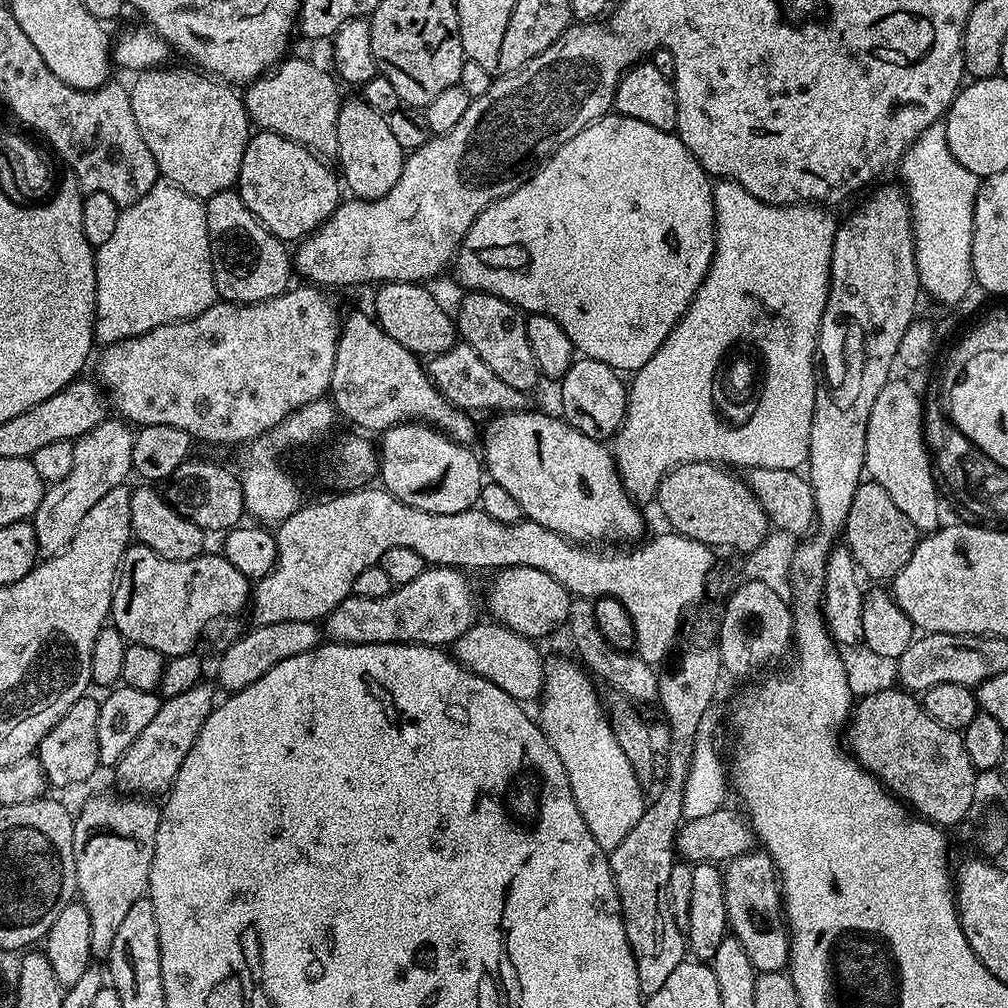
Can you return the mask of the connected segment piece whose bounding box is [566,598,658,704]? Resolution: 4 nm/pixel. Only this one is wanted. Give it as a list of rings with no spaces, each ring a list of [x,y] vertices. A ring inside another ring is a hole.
[[[576,598],[573,599],[568,615],[566,632],[572,635],[572,644],[576,647],[575,655],[579,663],[597,681],[605,680],[610,687],[616,688],[623,697],[642,704],[642,702],[653,703],[657,696],[658,672],[651,664],[645,660],[627,656],[624,652],[619,652],[610,641],[604,637],[604,632],[600,629],[600,624],[596,621],[596,608],[591,599]],[[632,659],[632,660],[631,660]],[[600,679],[600,680],[599,680]]]

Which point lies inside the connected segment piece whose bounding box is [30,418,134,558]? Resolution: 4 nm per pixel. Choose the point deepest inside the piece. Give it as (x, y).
(103, 457)

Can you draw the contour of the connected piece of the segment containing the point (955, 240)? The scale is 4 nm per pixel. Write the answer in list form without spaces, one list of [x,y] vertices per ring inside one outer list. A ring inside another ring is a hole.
[[[937,122],[904,152],[898,165],[899,179],[912,205],[912,237],[920,287],[942,304],[960,304],[974,288],[972,239],[974,202],[982,183],[950,154],[943,123]]]

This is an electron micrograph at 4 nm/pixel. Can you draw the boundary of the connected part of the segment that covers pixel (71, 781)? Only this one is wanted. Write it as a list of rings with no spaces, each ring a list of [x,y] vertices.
[[[85,694],[50,726],[46,738],[42,738],[38,755],[44,776],[48,779],[49,785],[56,788],[72,788],[75,784],[84,784],[96,768],[101,767],[98,758],[98,714],[100,713],[100,700],[92,697],[92,694]]]

